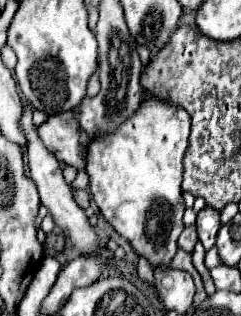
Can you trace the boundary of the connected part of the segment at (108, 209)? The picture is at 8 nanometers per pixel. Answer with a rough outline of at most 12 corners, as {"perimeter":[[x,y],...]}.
{"perimeter":[[144,96],[88,146],[90,194],[150,266],[184,230],[190,116]]}

